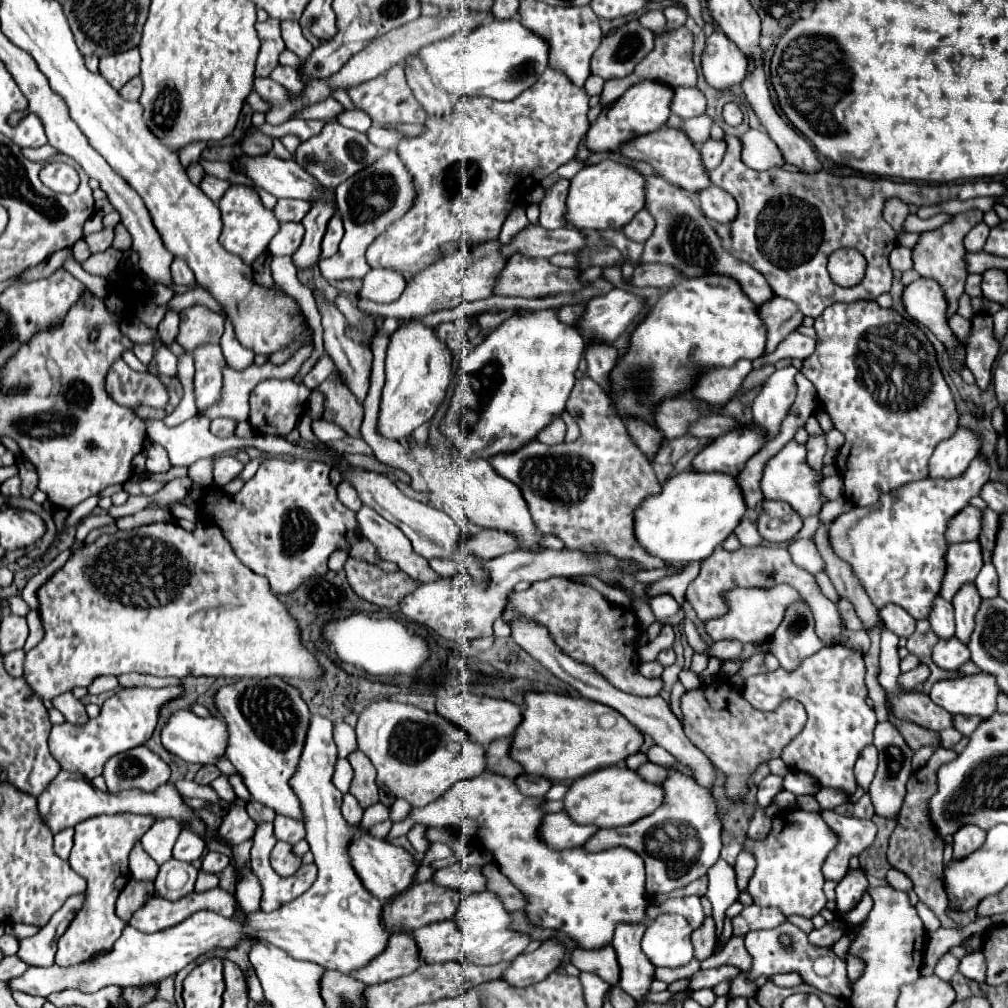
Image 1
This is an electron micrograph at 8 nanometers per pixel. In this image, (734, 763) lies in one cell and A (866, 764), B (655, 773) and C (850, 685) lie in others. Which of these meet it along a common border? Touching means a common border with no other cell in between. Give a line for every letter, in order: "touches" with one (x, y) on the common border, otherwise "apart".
A: apart
B: apart
C: touches (777, 708)

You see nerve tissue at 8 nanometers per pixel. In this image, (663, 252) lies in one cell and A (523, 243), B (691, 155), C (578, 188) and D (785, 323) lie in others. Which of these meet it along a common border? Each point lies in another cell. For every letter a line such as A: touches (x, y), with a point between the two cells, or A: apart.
A: apart
B: touches (676, 184)
C: touches (644, 192)
D: touches (765, 301)

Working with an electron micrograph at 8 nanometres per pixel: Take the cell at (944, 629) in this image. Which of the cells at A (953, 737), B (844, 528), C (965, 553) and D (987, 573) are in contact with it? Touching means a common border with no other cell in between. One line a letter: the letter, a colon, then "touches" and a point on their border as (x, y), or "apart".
A: apart
B: touches (931, 607)
C: touches (945, 598)
D: apart

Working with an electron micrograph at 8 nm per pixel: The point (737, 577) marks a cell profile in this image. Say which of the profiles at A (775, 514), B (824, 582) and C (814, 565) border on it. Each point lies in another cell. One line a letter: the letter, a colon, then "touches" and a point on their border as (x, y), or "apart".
A: touches (775, 543)
B: touches (823, 592)
C: touches (796, 564)

